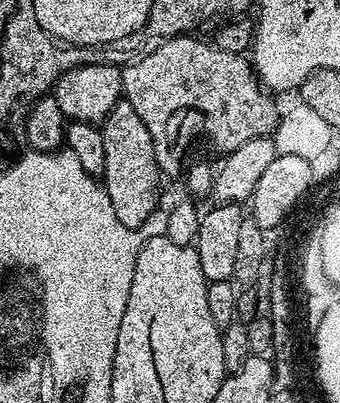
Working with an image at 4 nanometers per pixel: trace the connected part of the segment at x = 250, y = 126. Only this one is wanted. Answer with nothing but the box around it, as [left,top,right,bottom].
[120,35,282,174]

